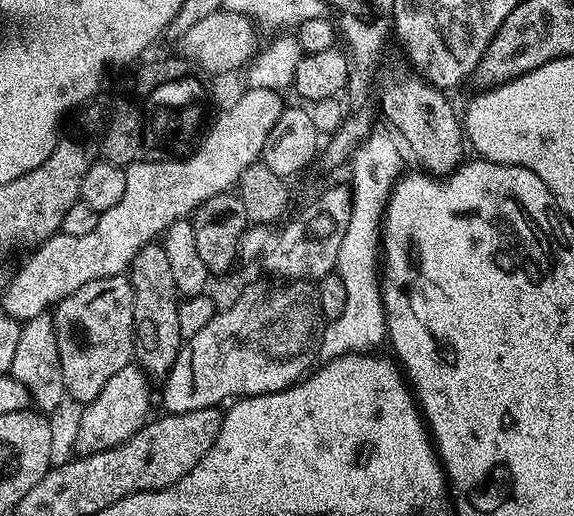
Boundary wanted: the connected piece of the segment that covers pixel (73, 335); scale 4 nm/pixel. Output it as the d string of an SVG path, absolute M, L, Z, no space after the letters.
M127 276L94 279L94 283L86 283L86 287L78 287L61 301L55 302L52 322L58 343L58 359L60 360L60 381L64 384L65 394L80 403L87 403L96 398L106 387L106 383L118 371L130 364L134 357L134 334L132 331L132 285Z

